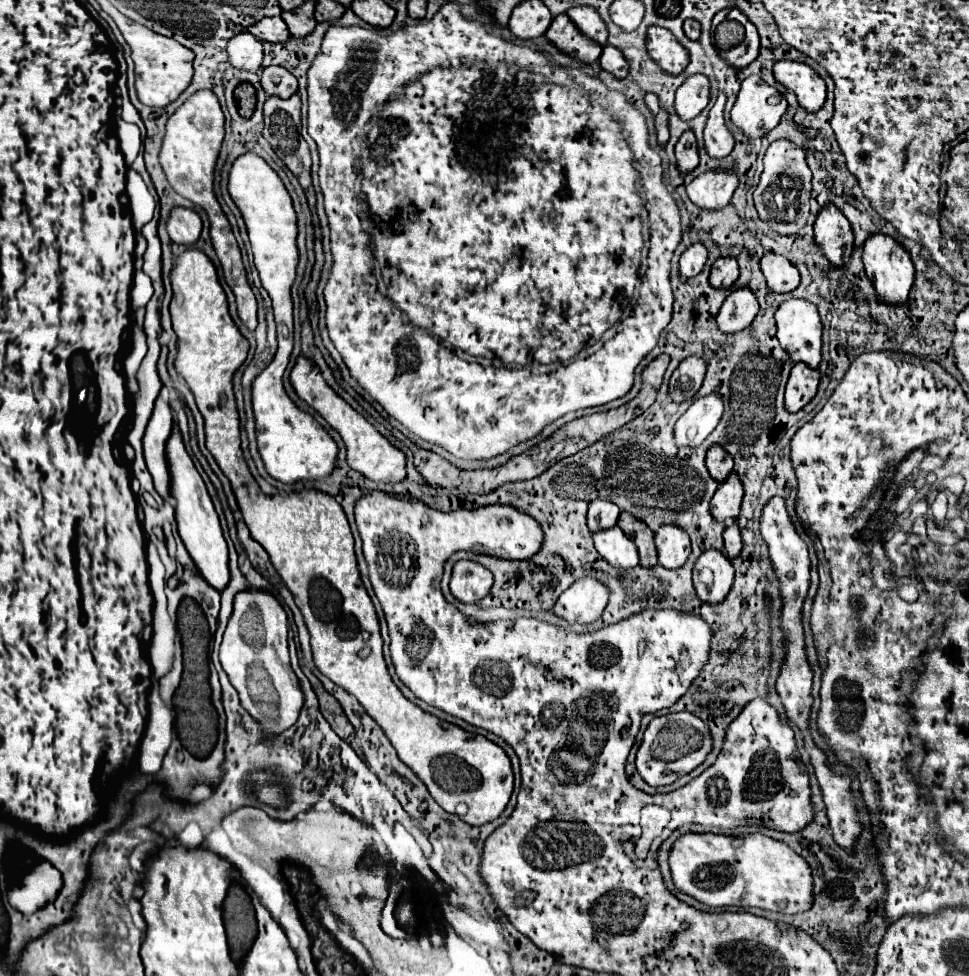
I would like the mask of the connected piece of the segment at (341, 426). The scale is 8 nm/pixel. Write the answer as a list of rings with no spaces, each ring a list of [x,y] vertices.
[[[298,356],[292,372],[290,372],[290,382],[292,388],[296,390],[296,394],[308,404],[312,406],[344,440],[346,444],[346,462],[348,466],[352,466],[356,472],[364,474],[366,478],[370,478],[372,482],[380,482],[380,484],[398,484],[404,480],[406,476],[406,458],[404,452],[398,450],[396,446],[392,446],[368,420],[364,420],[348,402],[344,402],[322,378],[320,368],[308,360],[306,356]]]

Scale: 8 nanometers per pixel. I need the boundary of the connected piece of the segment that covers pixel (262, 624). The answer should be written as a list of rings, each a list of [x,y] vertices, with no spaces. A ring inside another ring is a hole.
[[[240,592],[234,600],[234,612],[232,618],[226,626],[224,632],[224,640],[220,646],[220,662],[224,672],[230,678],[230,684],[236,688],[238,696],[240,696],[240,704],[246,708],[246,712],[260,724],[262,734],[266,738],[276,736],[278,732],[282,734],[284,730],[288,730],[292,724],[296,724],[300,710],[304,706],[304,694],[300,690],[300,682],[290,666],[290,656],[288,656],[288,618],[284,608],[280,606],[280,602],[266,592]],[[258,666],[262,670],[266,670],[270,680],[250,680],[250,668]]]

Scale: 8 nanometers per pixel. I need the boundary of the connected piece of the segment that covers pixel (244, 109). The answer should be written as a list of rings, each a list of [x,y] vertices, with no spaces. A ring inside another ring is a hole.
[[[242,82],[234,90],[234,100],[236,100],[236,106],[238,106],[240,116],[250,118],[252,112],[254,112],[254,106],[256,106],[256,90],[252,88],[252,84]]]

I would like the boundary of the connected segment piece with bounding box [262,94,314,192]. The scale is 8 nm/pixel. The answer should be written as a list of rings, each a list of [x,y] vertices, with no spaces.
[[[292,94],[288,100],[282,100],[278,96],[270,96],[264,102],[264,130],[262,130],[262,136],[272,146],[276,156],[298,178],[304,192],[314,192],[312,182],[310,182],[310,166],[312,166],[310,152],[308,152],[308,146],[306,146],[304,138],[300,136],[300,96]]]

